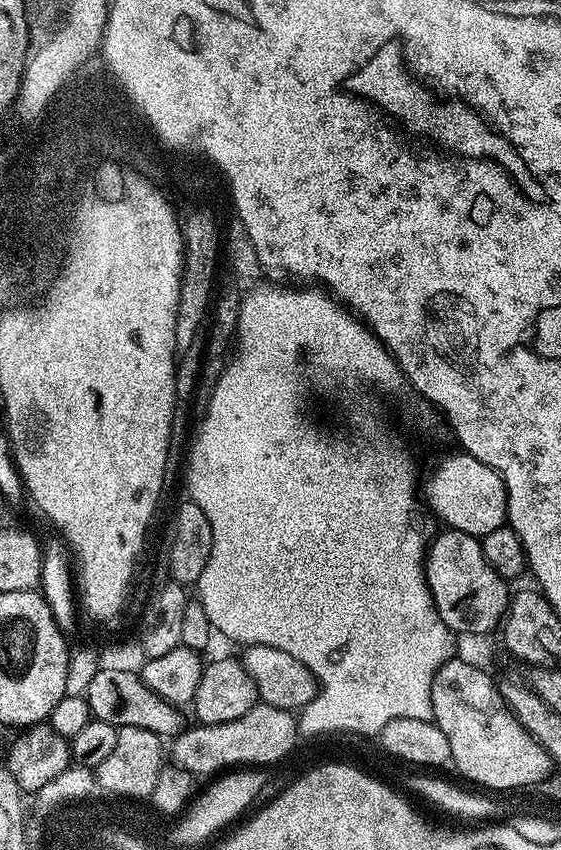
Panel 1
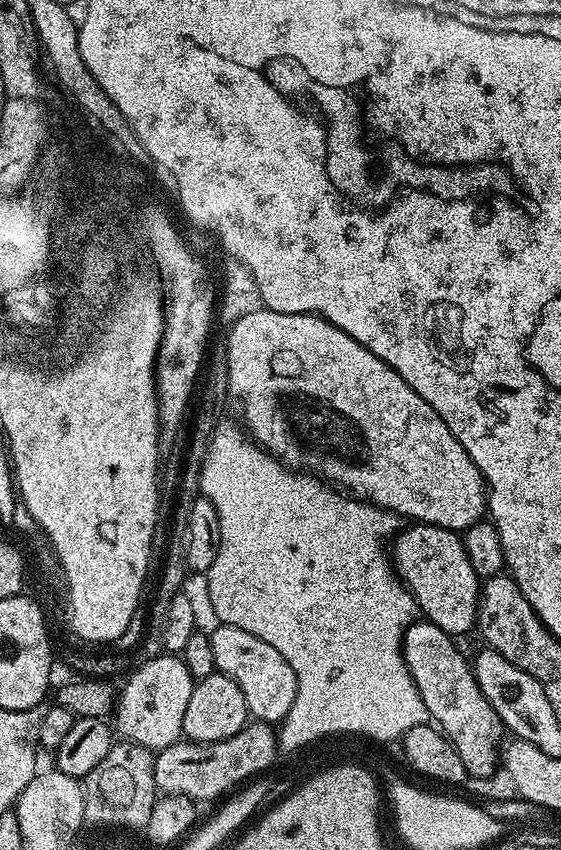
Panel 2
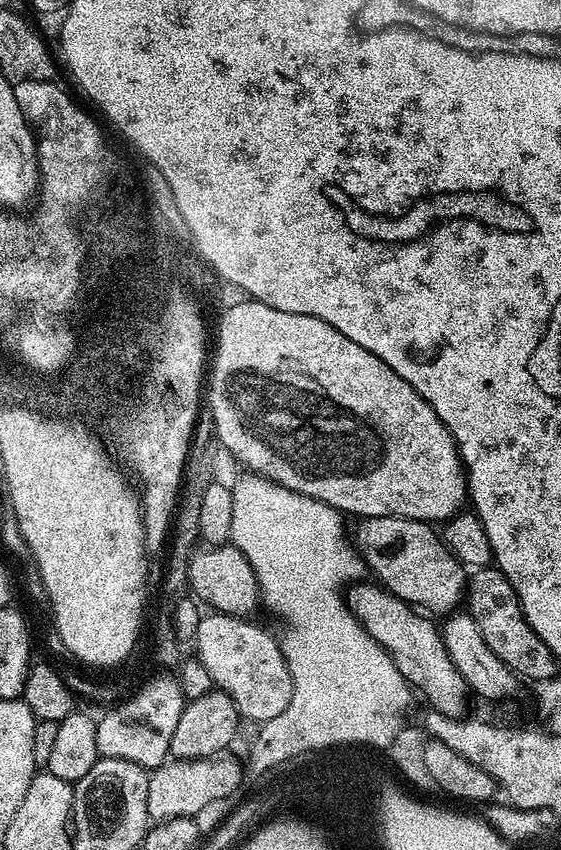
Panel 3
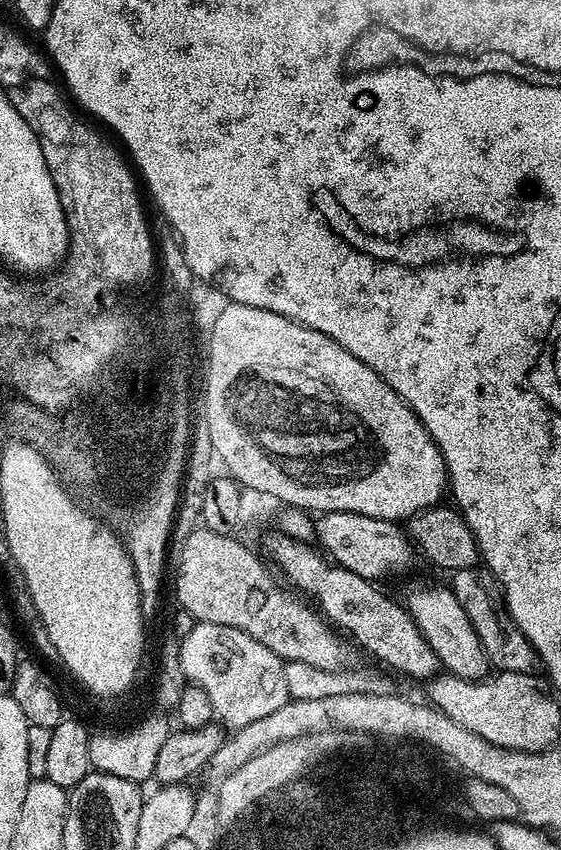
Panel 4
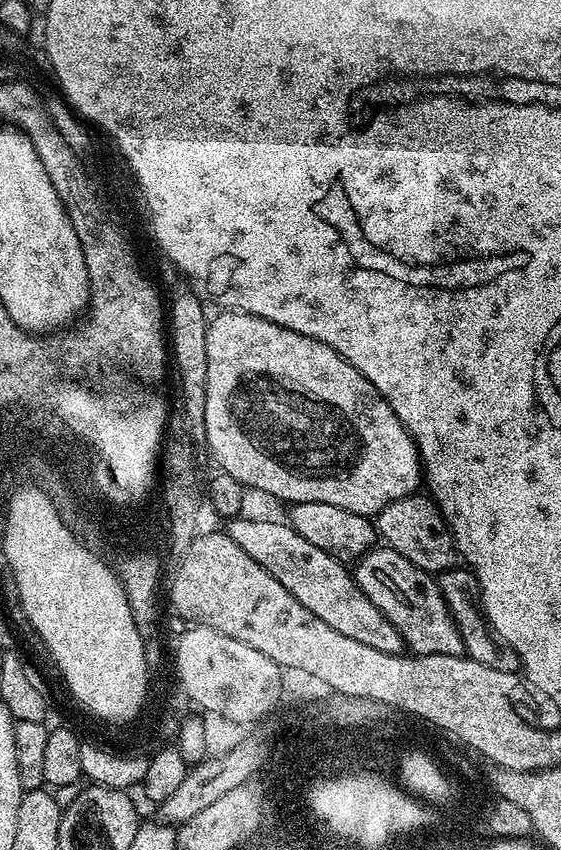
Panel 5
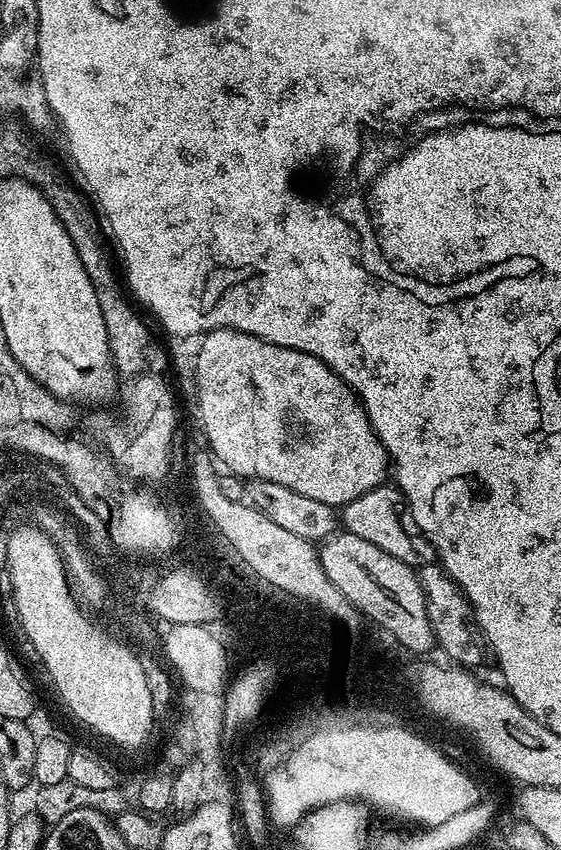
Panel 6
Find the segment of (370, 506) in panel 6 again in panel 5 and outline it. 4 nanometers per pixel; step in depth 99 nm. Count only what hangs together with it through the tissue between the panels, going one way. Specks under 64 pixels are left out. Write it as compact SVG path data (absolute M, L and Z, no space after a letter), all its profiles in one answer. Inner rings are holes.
M413 494L401 500L390 502L374 518L374 527L379 539L387 547L392 548L402 558L414 562L422 570L439 574L458 564L456 539L452 537L452 529L448 527L443 512L427 495Z

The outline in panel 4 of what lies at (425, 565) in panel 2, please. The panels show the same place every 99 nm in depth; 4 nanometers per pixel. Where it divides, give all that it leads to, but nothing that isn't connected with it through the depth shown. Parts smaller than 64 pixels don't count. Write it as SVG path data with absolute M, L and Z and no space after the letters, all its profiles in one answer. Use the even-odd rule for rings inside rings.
M326 512L315 521L314 536L317 541L320 539L319 547L339 567L358 574L363 580L380 582L383 576L392 576L412 564L413 541L399 523L390 520L366 518L349 512Z

